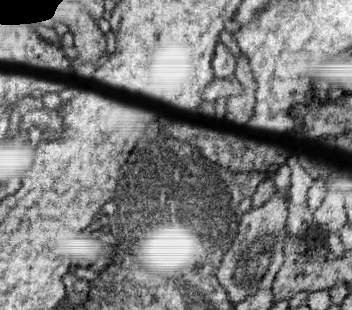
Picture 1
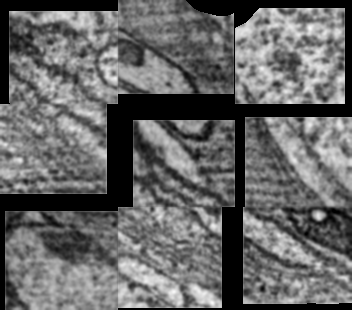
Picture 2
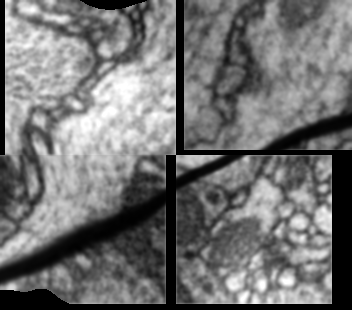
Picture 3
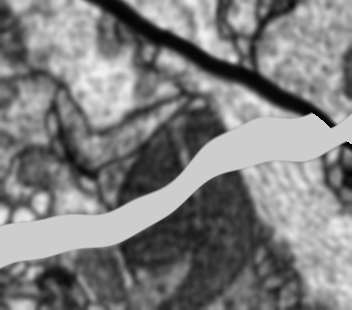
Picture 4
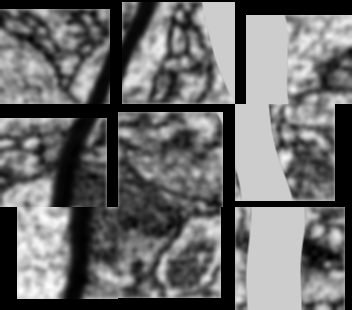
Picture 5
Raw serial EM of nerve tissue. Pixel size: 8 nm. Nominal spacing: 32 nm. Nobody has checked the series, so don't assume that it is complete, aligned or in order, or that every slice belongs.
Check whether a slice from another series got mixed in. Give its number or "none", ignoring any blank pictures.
2

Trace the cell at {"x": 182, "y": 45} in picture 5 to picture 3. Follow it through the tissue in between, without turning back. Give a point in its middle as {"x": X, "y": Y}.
{"x": 235, "y": 54}

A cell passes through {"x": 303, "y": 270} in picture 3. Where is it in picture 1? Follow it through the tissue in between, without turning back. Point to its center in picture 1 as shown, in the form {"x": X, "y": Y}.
{"x": 338, "y": 293}

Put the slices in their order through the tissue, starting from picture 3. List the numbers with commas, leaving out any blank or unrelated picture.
3, 4, 1, 5

